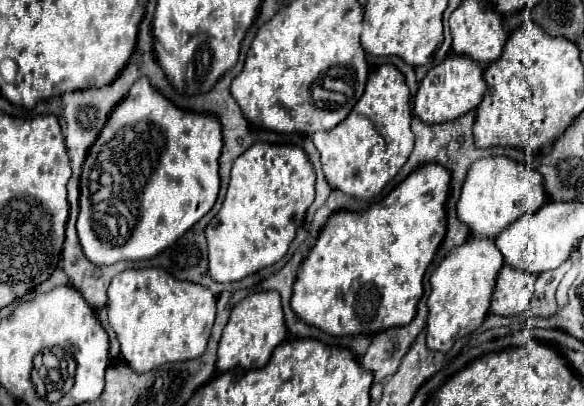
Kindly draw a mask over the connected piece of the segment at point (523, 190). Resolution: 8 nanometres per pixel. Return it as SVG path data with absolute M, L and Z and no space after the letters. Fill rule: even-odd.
M495 156L471 164L457 202L457 216L463 224L467 224L473 238L495 238L507 224L535 212L545 202L545 188L537 170L529 170L511 158Z

